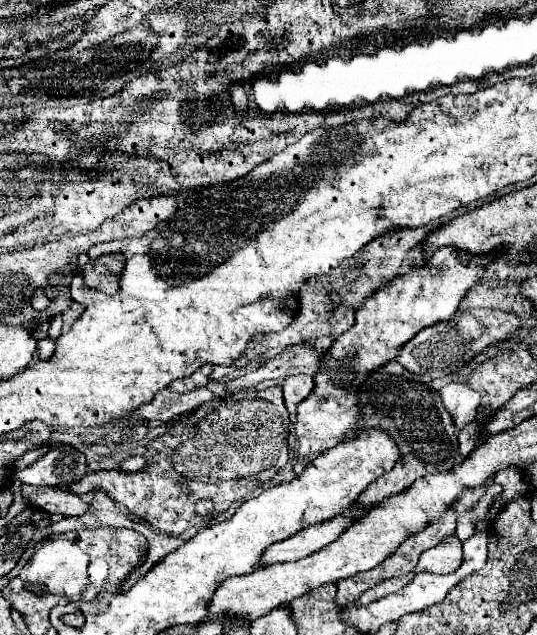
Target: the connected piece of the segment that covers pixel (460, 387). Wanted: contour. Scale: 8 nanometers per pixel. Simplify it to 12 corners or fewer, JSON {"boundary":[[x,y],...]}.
{"boundary":[[464,383],[440,389],[456,427],[476,417],[480,395]]}

